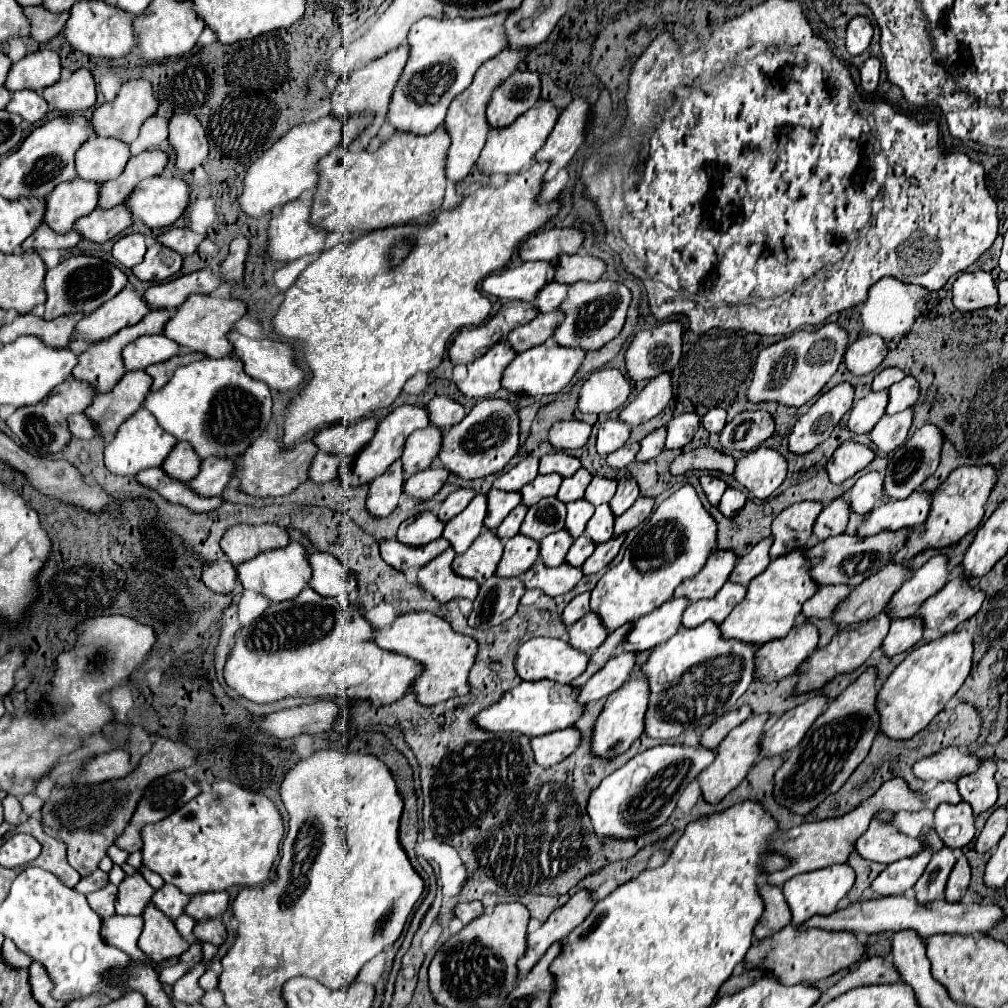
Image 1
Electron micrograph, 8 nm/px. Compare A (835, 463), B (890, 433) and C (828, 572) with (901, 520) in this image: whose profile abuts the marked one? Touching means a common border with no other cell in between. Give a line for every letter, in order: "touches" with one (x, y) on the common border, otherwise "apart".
A: apart
B: apart
C: touches (880, 532)

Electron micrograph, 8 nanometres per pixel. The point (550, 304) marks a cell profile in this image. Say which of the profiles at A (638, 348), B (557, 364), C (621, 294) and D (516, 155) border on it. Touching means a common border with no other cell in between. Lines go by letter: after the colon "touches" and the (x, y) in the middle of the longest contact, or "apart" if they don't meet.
A: apart
B: apart
C: touches (564, 298)
D: apart

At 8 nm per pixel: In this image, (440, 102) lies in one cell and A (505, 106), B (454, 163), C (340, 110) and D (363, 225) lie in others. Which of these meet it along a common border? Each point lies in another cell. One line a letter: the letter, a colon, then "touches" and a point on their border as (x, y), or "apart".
A: apart
B: touches (471, 83)
C: touches (397, 82)
D: touches (417, 134)

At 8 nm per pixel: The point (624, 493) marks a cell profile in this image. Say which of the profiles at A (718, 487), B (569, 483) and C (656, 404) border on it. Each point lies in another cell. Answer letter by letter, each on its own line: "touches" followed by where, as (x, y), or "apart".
A: apart
B: apart
C: apart

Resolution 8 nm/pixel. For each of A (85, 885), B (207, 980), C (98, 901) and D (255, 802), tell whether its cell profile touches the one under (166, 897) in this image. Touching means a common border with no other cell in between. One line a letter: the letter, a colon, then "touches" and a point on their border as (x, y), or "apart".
A: apart
B: apart
C: apart
D: touches (177, 888)

